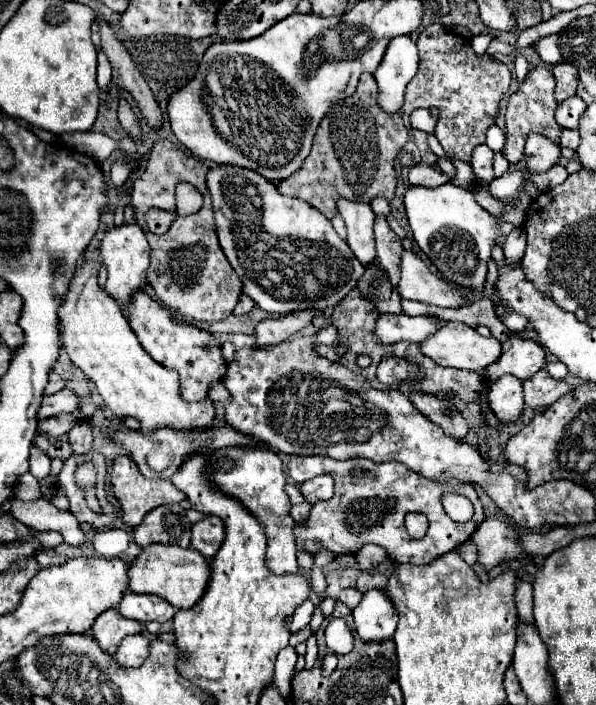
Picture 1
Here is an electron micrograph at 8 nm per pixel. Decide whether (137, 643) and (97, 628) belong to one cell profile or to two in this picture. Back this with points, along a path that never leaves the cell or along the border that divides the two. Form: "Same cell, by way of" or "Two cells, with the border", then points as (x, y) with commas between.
Two cells, with the border (115, 655), (115, 653), (118, 651), (119, 645), (122, 643), (122, 640), (126, 636), (142, 633)

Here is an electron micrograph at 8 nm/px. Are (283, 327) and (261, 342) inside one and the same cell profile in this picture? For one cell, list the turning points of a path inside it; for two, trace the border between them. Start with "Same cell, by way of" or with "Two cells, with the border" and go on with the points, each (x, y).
Same cell, by way of (273, 340)

